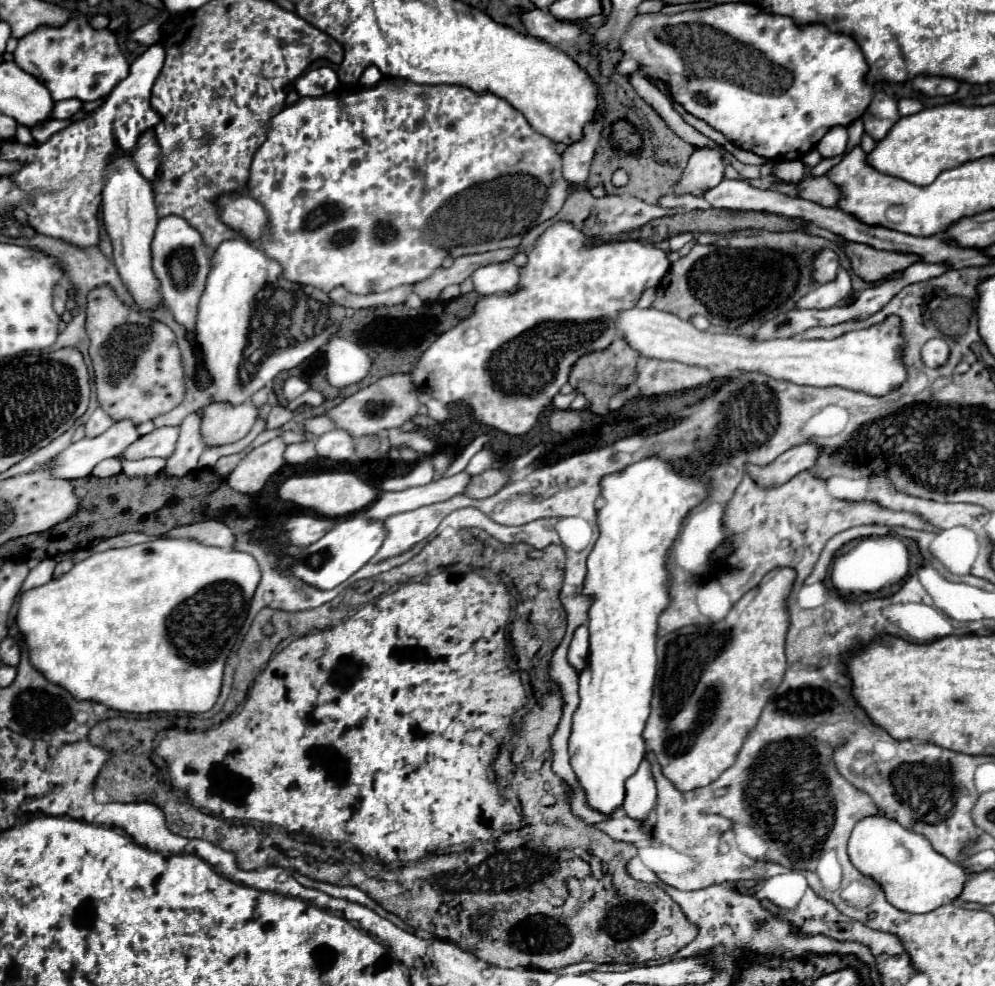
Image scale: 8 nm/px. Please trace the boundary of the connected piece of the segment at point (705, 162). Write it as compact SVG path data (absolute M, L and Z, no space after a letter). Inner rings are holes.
M696 149L688 159L682 179L672 187L672 195L704 197L708 189L724 179L724 161L716 149Z

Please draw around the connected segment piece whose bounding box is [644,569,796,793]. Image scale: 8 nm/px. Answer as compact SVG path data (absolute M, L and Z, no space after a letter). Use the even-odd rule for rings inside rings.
M774 569L762 579L762 583L756 589L748 591L722 621L704 627L684 627L658 639L658 673L652 699L652 713L644 729L644 741L646 749L654 753L662 769L662 775L668 781L672 781L672 785L678 791L686 793L698 787L706 787L734 763L746 733L754 729L762 713L762 707L772 697L774 689L780 685L782 675L786 671L786 597L794 579L794 569Z

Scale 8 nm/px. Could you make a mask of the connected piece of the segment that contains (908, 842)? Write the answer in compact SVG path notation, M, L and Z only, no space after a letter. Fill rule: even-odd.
M882 815L866 817L854 827L848 841L848 855L862 875L884 889L888 903L908 913L928 913L956 901L968 881L968 871L936 853L926 837L912 833Z

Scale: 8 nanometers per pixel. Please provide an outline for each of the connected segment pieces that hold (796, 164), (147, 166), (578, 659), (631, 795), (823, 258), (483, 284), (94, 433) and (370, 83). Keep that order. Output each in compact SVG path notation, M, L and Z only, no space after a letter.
M774 161L772 175L776 183L798 183L806 175L806 167L802 161Z
M146 131L140 137L140 141L136 145L136 151L132 155L132 161L138 167L142 177L156 177L160 153L158 153L158 145L154 141L154 131Z
M582 625L576 629L574 639L570 643L570 651L568 651L568 663L582 673L586 669L586 659L588 659L588 627Z
M644 759L638 771L626 781L626 801L622 803L626 815L634 821L644 821L656 807L656 785L650 773L650 763Z
M822 251L816 261L814 261L814 281L820 283L828 283L836 277L838 271L838 257L834 251Z
M512 261L490 263L484 267L478 267L472 273L472 281L474 281L474 291L478 295L506 293L514 289L518 283L518 267Z
M96 409L90 419L86 421L86 437L98 437L102 435L110 425L114 425L114 421L110 421L110 417L102 411L102 409Z
M372 65L372 67L368 67L364 73L362 73L362 77L360 77L360 83L364 85L364 87L374 87L378 81L382 79L382 73Z

